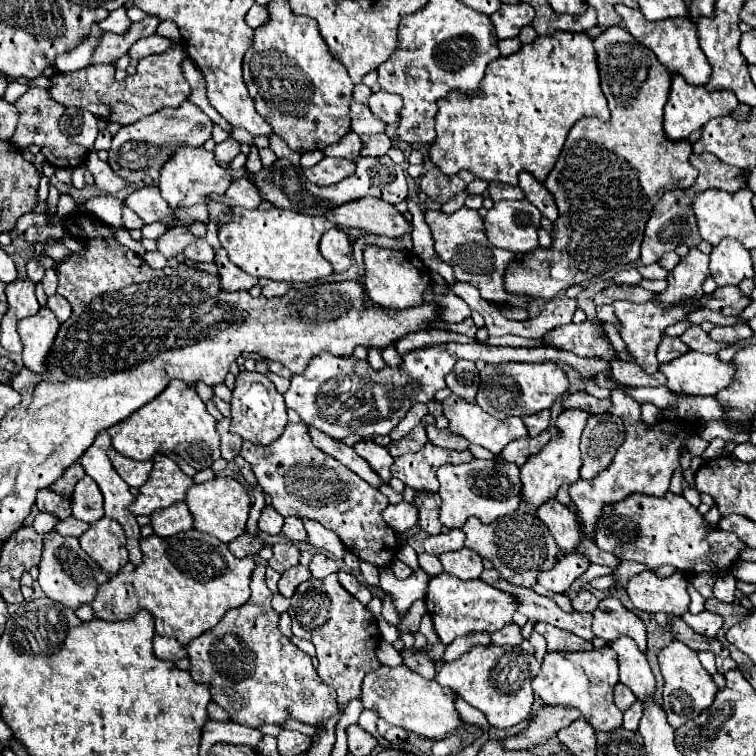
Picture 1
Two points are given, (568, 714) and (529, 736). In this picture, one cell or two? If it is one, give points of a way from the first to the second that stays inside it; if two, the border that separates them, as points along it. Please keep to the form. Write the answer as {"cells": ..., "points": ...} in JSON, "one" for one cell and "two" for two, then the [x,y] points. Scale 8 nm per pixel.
{"cells":"one","points":[[555,717]]}

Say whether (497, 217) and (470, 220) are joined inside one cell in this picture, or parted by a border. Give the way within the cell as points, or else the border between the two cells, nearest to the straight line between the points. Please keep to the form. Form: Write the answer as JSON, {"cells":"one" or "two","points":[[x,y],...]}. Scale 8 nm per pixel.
{"cells":"two","points":[[484,219],[485,230],[488,239],[496,247],[499,247],[500,249],[507,249],[508,251],[512,251],[512,253],[517,253],[518,257]]}

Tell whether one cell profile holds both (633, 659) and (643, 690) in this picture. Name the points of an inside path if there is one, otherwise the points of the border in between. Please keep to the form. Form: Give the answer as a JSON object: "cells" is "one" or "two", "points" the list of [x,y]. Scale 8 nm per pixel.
{"cells":"one","points":[[633,675]]}

